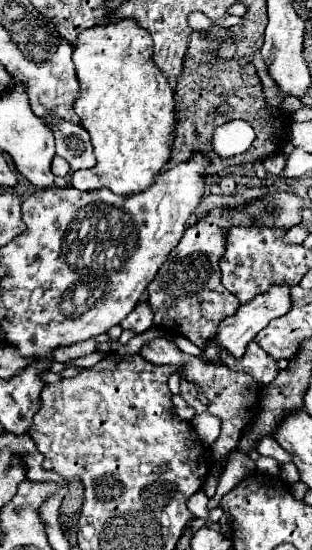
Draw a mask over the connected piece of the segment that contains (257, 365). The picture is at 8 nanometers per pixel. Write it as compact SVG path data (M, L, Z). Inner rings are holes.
M252 343L248 347L248 353L244 353L244 357L238 361L234 361L234 357L230 357L230 353L222 353L222 363L226 363L234 371L252 375L260 387L266 387L278 375L276 359L270 357L262 347L258 347L258 343Z

